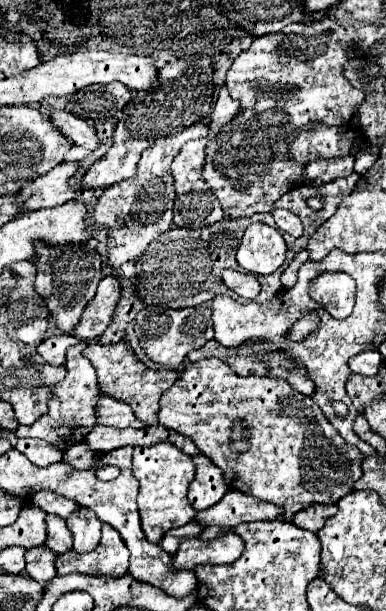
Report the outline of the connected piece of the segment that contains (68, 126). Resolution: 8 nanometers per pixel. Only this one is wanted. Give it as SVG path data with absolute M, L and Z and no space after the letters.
M49 108L49 118L53 124L57 124L57 128L73 142L79 144L83 148L87 148L89 152L95 150L99 146L99 140L95 136L95 128L91 122L85 122L81 118L77 118L75 114L67 112L67 110L59 110L59 108Z

